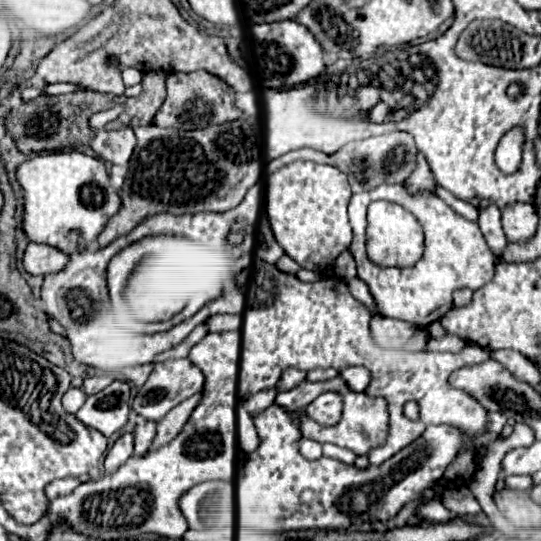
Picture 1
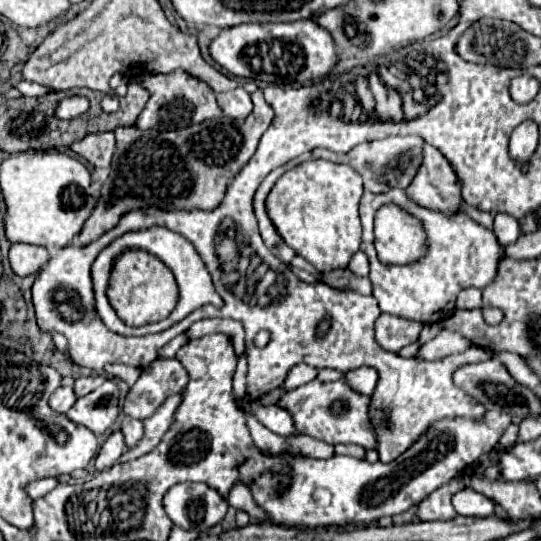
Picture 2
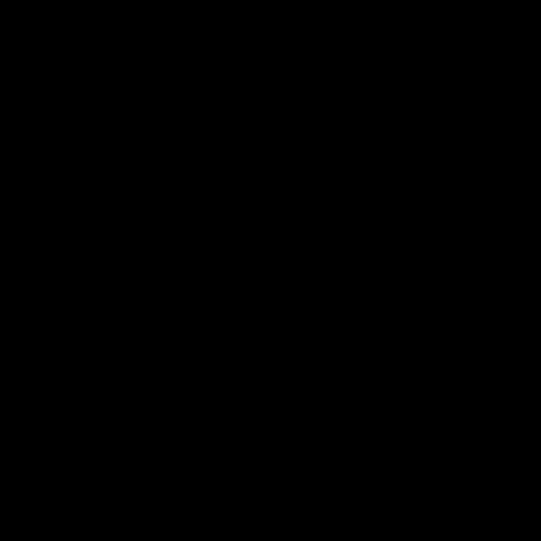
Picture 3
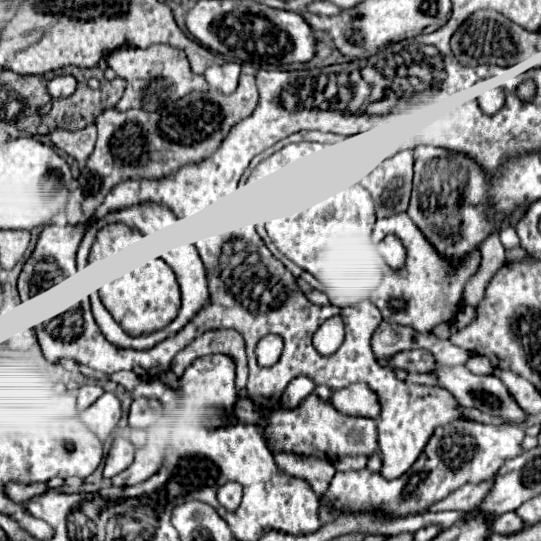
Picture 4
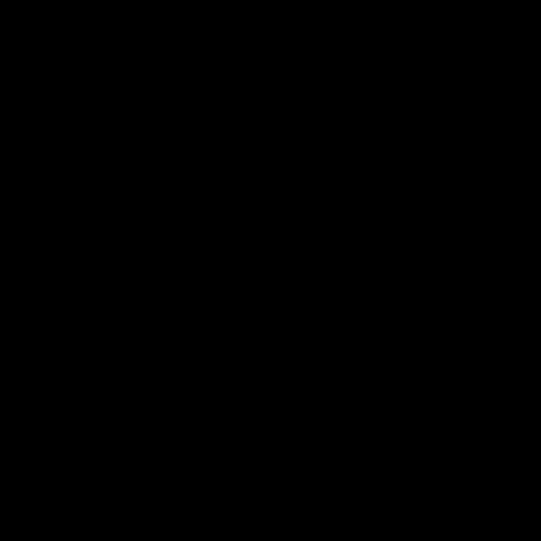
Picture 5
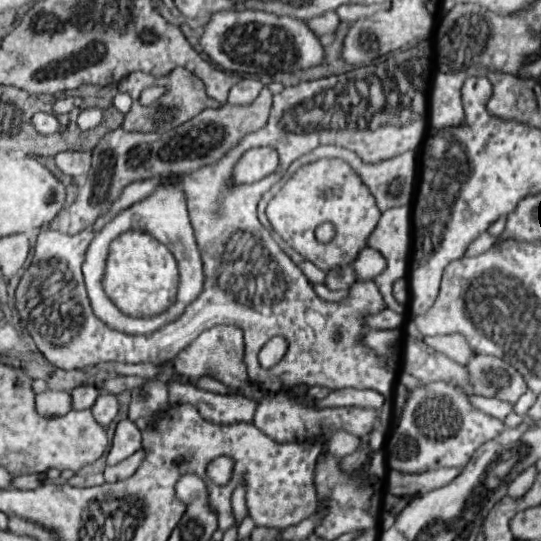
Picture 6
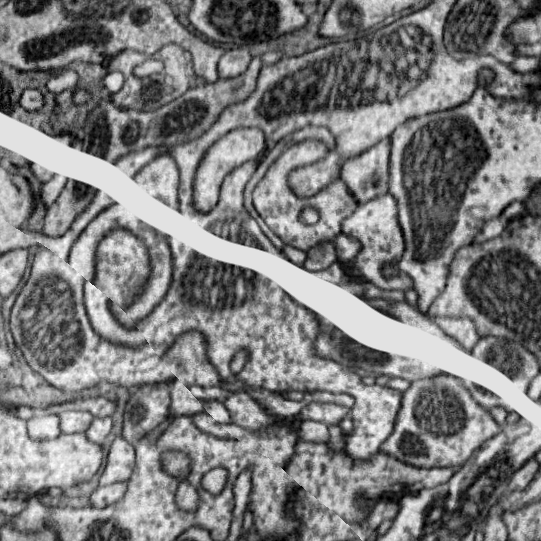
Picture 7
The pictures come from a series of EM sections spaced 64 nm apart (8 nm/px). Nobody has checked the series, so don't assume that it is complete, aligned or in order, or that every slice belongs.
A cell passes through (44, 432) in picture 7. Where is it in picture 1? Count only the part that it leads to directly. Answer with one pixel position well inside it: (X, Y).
(75, 399)

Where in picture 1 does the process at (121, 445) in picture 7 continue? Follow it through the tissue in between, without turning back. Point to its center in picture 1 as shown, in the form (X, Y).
(122, 453)

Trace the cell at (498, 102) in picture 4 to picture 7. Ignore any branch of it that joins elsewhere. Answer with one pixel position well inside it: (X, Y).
(455, 169)

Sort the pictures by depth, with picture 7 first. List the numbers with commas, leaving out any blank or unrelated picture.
7, 6, 4, 2, 1

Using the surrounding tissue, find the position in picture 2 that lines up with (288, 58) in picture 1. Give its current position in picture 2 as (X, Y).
(310, 57)

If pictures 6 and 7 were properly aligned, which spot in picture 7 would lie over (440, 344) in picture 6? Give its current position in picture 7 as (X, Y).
(453, 326)

